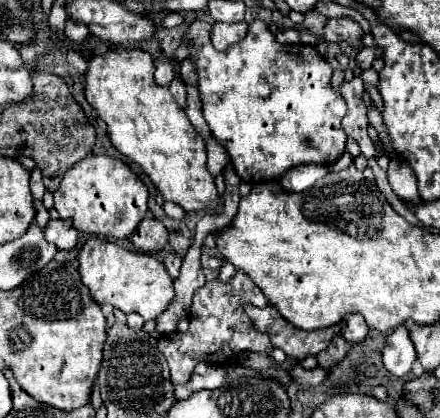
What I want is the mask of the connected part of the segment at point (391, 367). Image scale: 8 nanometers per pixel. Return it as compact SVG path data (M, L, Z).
M396 327L384 343L382 349L382 363L384 367L396 375L406 377L412 371L412 363L416 361L416 351L406 327Z

